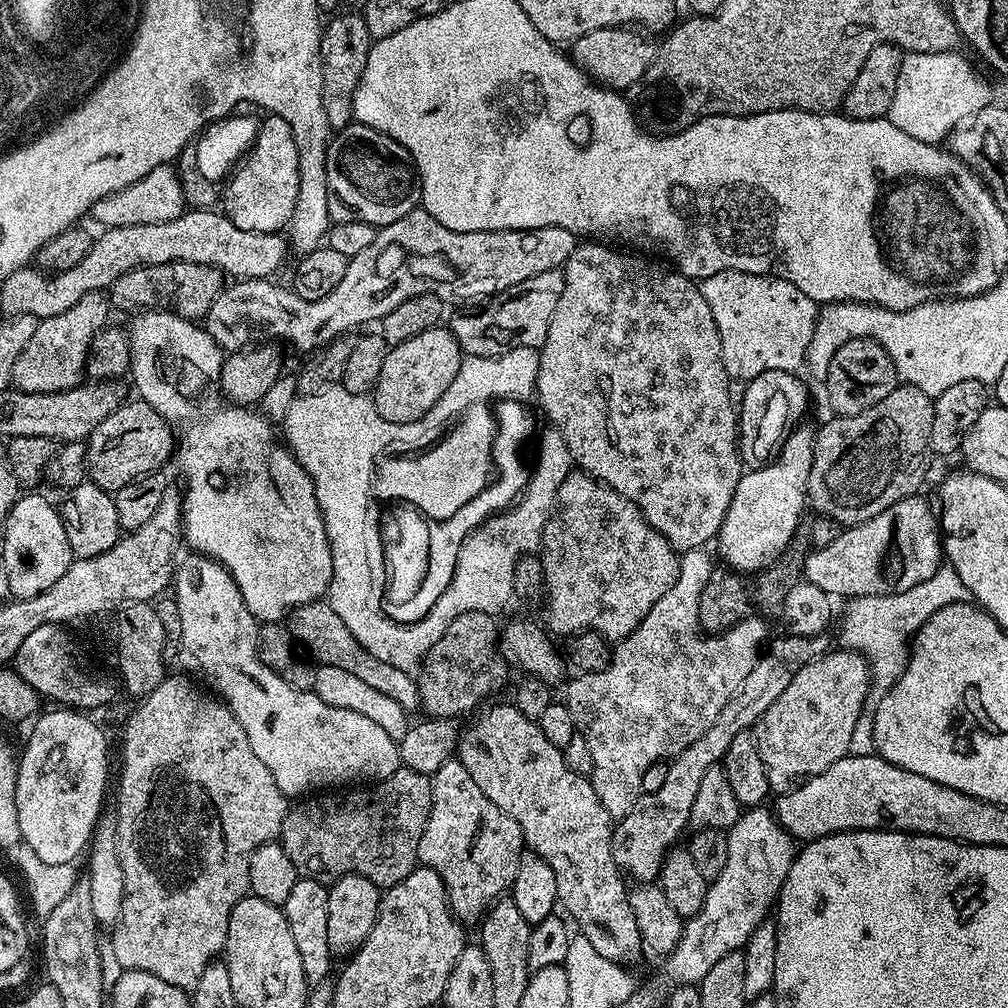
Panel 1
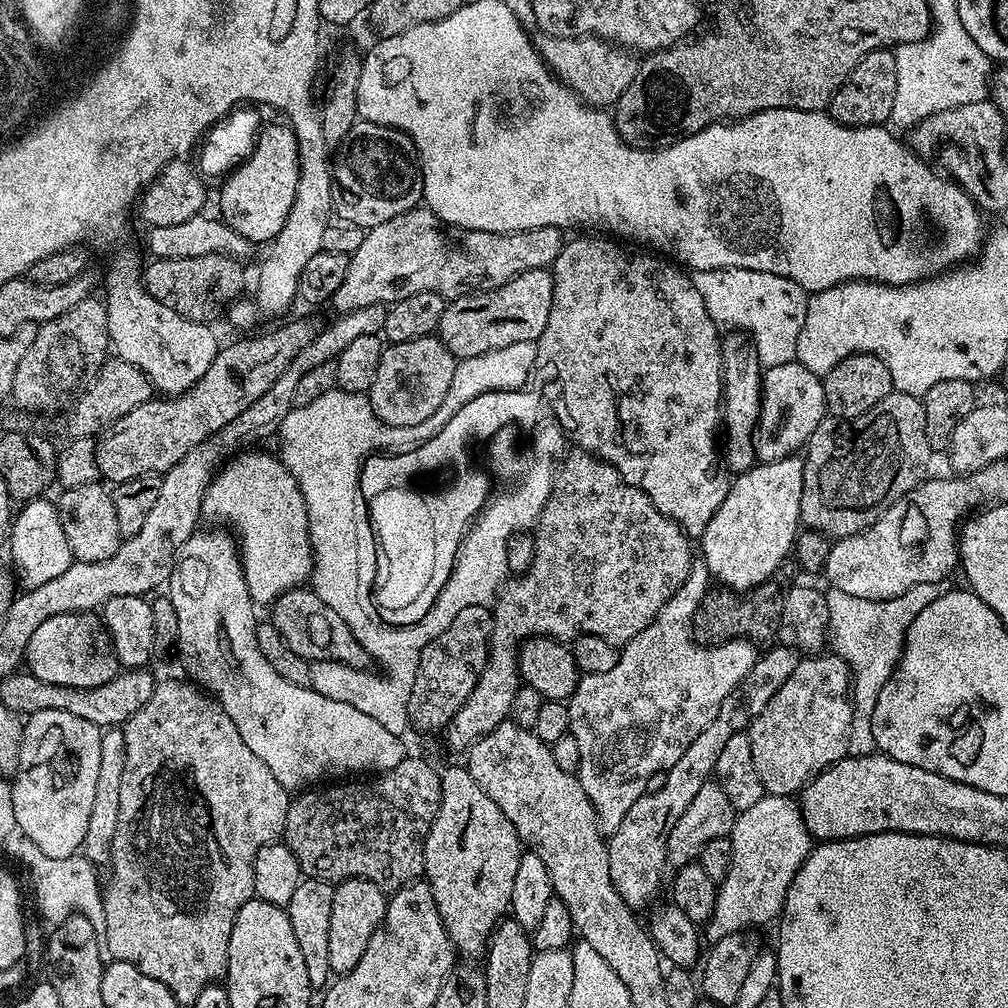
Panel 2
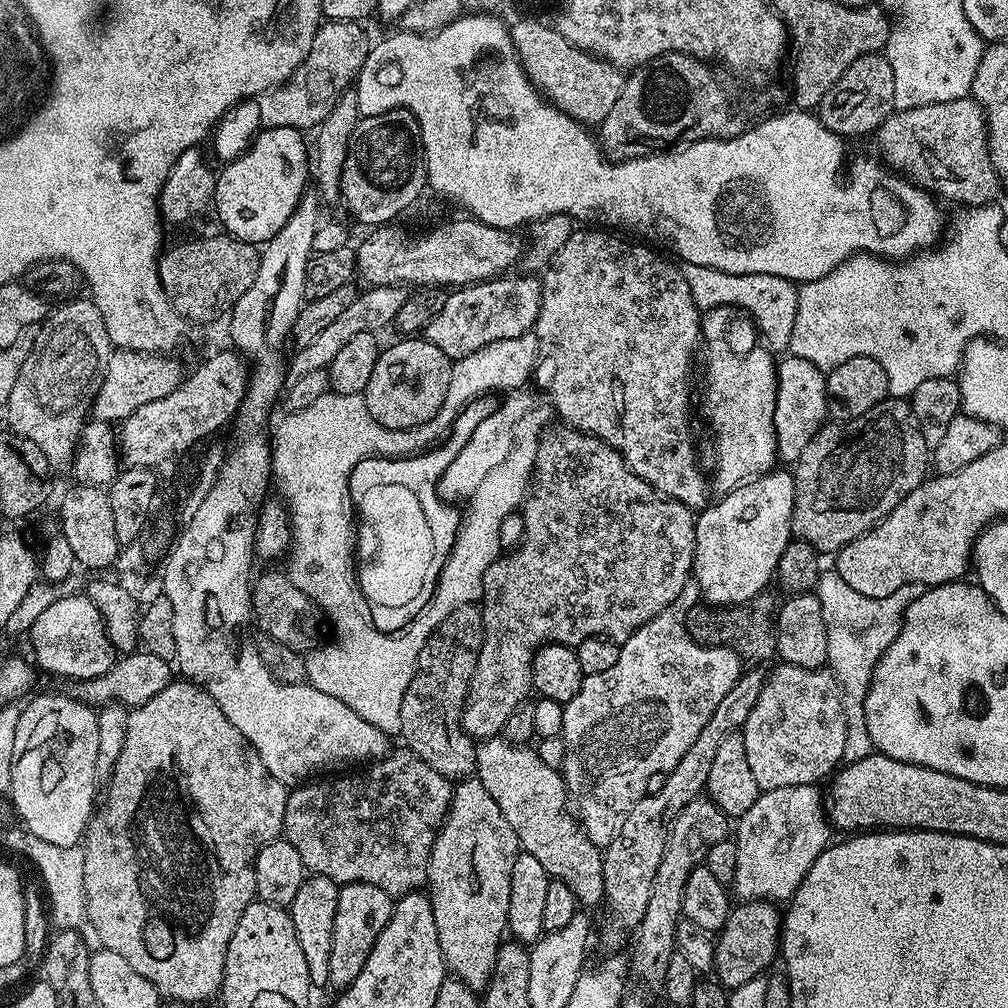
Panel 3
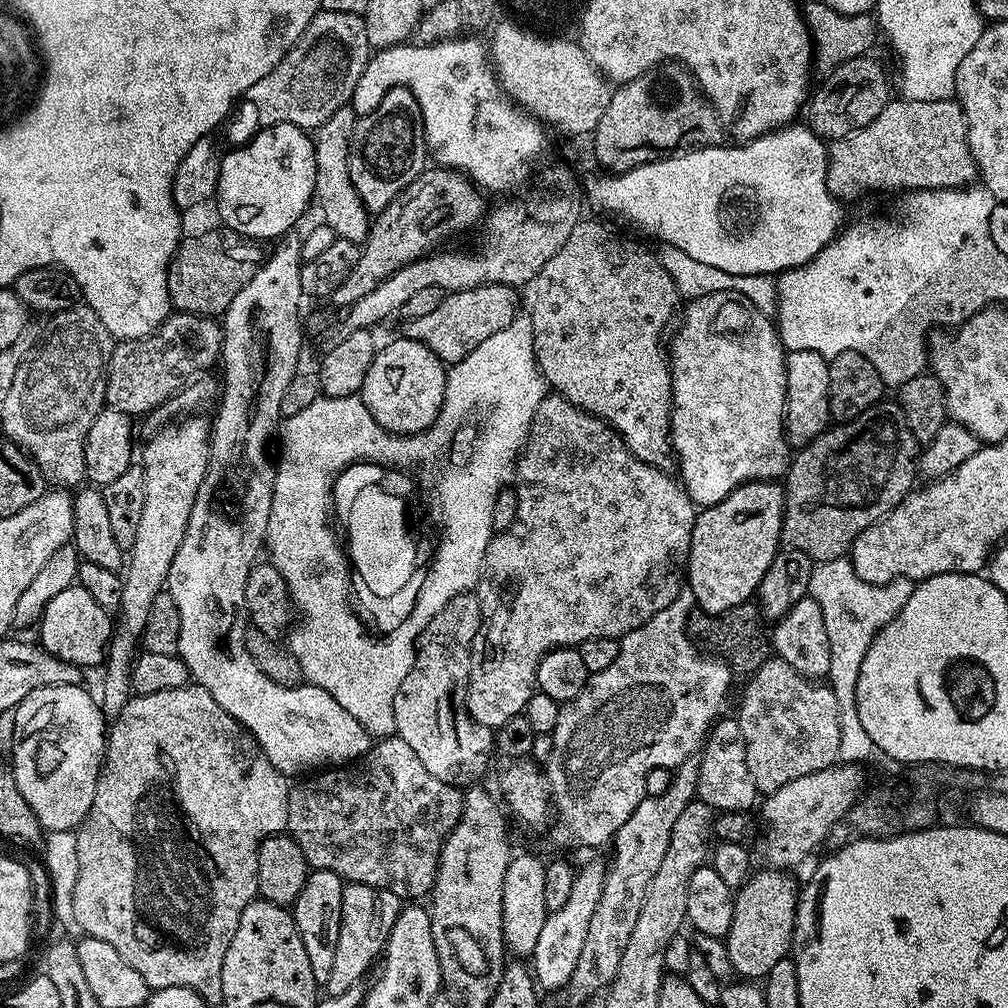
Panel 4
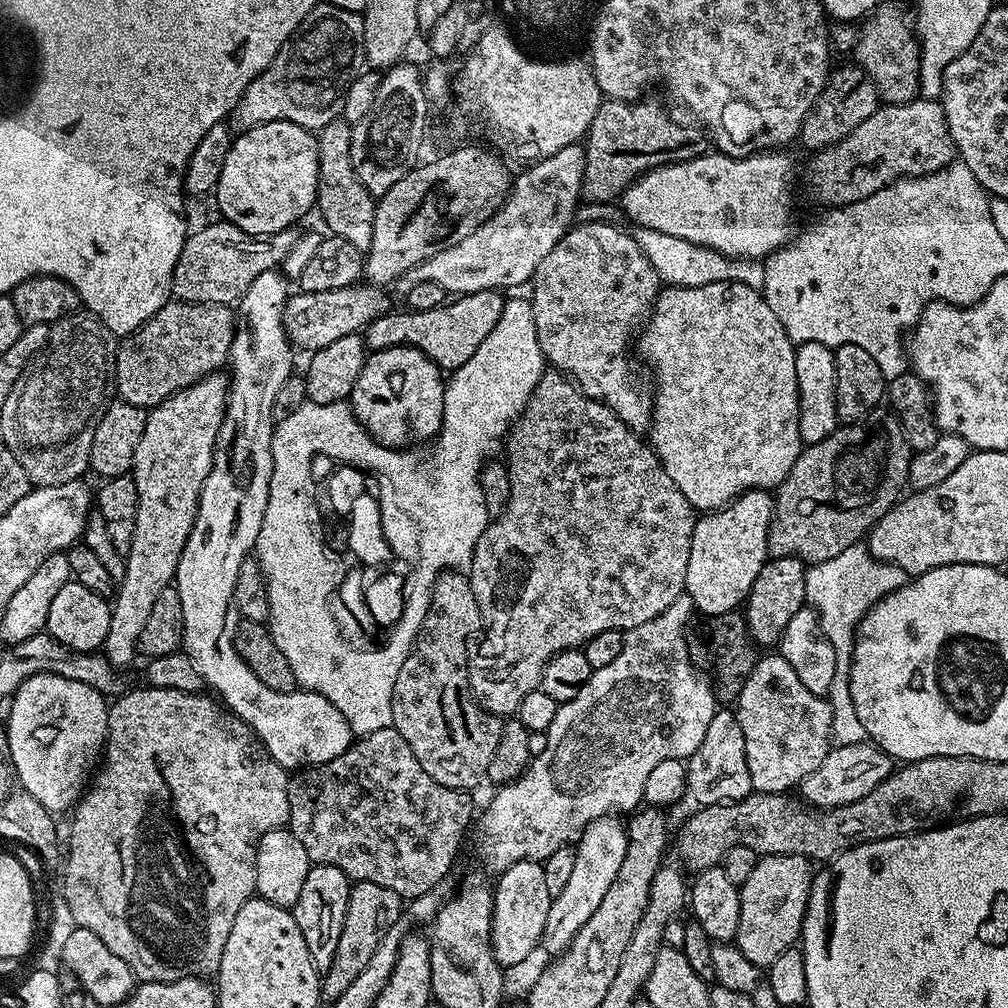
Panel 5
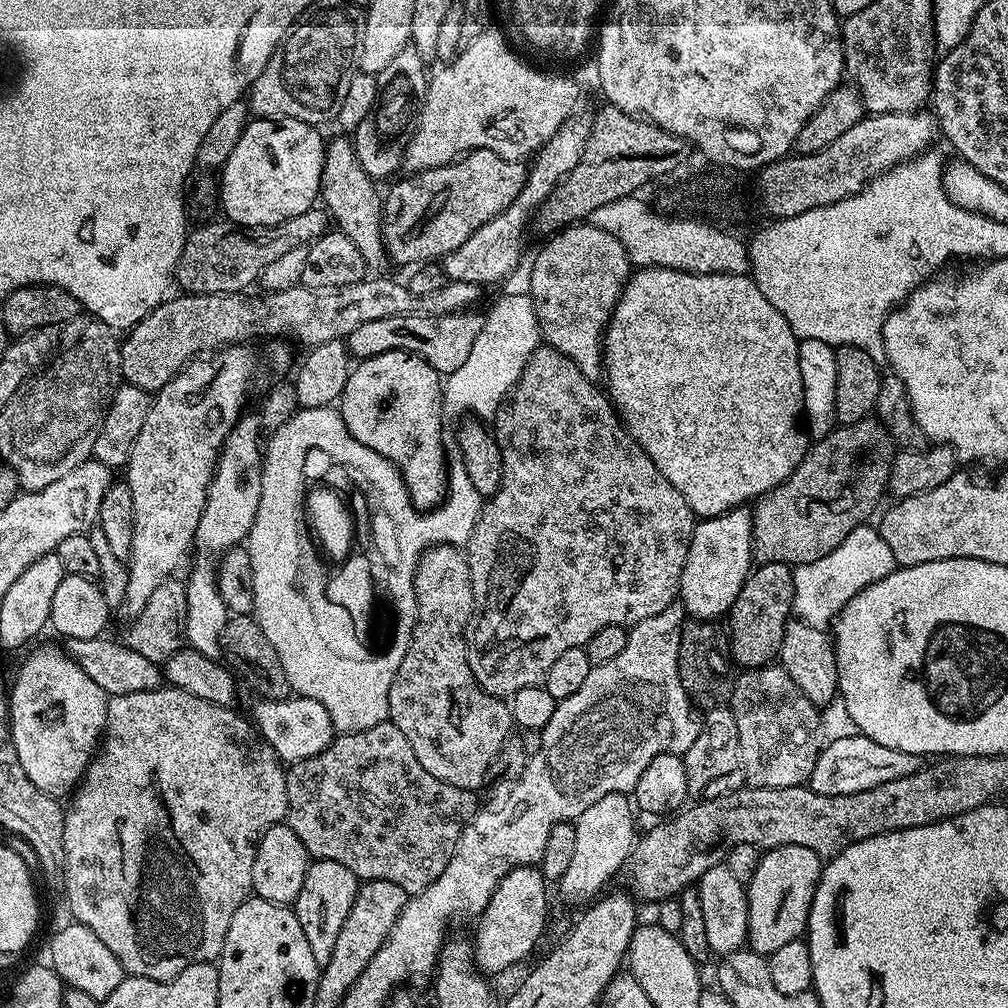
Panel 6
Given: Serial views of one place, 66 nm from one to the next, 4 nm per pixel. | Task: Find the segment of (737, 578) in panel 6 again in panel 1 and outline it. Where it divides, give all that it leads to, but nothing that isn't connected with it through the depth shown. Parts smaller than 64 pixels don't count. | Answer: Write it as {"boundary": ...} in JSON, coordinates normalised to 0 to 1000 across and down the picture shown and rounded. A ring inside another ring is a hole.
{"boundary":[[[792,423],[783,431],[770,455],[735,471],[712,533],[714,552],[718,555],[715,557],[721,563],[749,569],[779,551],[798,504],[800,508],[804,462],[808,458],[808,429],[805,424],[798,424]]]}

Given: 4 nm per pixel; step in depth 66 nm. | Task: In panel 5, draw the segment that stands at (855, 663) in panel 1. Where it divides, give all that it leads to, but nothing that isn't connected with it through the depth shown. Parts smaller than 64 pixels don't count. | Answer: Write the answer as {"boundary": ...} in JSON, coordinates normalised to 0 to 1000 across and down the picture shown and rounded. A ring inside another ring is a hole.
{"boundary":[[[758,649],[753,652],[732,692],[728,696],[728,705],[736,720],[736,732],[740,732],[740,760],[744,763],[744,776],[751,786],[781,787],[782,782],[794,780],[802,769],[806,768],[822,743],[826,741],[825,705],[820,693],[812,688],[804,688],[792,669],[788,669],[784,657],[773,649]]]}

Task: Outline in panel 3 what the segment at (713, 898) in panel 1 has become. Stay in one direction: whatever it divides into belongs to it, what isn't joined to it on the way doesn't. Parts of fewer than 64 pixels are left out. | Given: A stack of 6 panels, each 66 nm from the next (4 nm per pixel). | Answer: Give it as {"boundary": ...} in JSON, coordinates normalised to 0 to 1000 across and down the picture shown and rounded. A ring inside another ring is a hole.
{"boundary":[[[811,779],[776,780],[755,786],[748,800],[744,800],[744,804],[740,804],[728,817],[732,863],[728,865],[725,884],[729,888],[731,885],[738,895],[785,894],[804,859],[808,859],[810,852],[822,840],[825,828],[817,788]]]}

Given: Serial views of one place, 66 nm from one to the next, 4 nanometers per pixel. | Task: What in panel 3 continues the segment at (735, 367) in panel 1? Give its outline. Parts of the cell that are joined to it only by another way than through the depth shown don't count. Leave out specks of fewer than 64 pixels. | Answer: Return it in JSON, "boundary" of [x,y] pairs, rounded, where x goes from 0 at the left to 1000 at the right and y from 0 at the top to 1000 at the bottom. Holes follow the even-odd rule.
{"boundary":[[[679,262],[677,269],[681,276],[681,284],[685,284],[685,292],[688,292],[691,306],[736,306],[750,318],[757,340],[767,350],[774,351],[781,346],[784,331],[788,327],[788,312],[792,310],[792,286],[787,279],[772,276],[768,272],[720,272],[704,264],[688,262]]]}

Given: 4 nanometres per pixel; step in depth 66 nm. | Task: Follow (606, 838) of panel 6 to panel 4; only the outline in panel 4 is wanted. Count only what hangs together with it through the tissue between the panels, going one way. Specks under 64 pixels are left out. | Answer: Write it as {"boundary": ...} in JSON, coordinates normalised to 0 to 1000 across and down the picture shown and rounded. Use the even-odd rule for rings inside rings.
{"boundary":[[[591,853],[585,854],[579,862],[576,860],[569,871],[569,883],[565,883],[564,894],[558,899],[558,903],[544,906],[538,919],[538,928],[534,930],[534,938],[530,938],[526,949],[533,981],[540,983],[541,980],[544,984],[551,980],[559,981],[569,966],[577,938],[581,938],[581,923],[585,923],[585,911],[589,911],[589,903],[593,903],[593,895],[597,891],[600,864],[600,858]]]}

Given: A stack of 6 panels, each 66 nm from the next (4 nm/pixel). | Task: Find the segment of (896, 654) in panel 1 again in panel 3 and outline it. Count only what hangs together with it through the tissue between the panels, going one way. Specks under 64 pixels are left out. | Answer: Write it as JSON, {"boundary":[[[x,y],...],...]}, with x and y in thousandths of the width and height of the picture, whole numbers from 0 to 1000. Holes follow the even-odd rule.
{"boundary":[[[821,565],[810,576],[808,584],[812,597],[815,597],[815,613],[819,617],[820,662],[833,679],[837,690],[839,712],[839,744],[837,754],[842,758],[865,749],[863,724],[859,724],[857,697],[863,685],[865,670],[875,649],[891,633],[893,618],[899,605],[919,585],[915,579],[900,579],[879,593],[859,593],[843,583],[828,565]]]}

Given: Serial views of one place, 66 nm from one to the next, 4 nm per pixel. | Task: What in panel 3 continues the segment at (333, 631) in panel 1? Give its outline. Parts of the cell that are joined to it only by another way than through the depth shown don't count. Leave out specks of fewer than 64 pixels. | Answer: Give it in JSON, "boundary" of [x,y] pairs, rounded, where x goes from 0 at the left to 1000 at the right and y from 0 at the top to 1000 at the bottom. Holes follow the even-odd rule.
{"boundary":[[[281,566],[262,567],[253,572],[250,577],[250,610],[252,619],[258,622],[261,630],[272,633],[272,637],[280,637],[280,641],[288,641],[288,645],[305,649],[318,638],[317,615],[319,608],[317,602]]]}

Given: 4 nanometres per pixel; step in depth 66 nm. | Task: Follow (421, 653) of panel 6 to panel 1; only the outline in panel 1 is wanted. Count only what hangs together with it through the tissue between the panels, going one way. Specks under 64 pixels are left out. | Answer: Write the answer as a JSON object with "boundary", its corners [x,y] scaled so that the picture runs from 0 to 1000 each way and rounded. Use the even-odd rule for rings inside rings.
{"boundary":[[[463,607],[454,609],[450,617],[442,621],[438,633],[427,641],[421,650],[420,659],[415,663],[417,681],[417,702],[429,712],[452,712],[455,706],[464,706],[471,698],[479,699],[487,687],[492,687],[504,675],[505,659],[500,656],[496,647],[496,623],[492,619],[493,612],[487,607]]]}

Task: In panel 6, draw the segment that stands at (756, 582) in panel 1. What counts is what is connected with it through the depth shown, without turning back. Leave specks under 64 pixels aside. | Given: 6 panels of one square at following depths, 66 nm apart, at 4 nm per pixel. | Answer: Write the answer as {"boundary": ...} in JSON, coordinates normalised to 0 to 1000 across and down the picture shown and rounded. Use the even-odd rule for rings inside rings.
{"boundary":[[[680,614],[675,622],[673,637],[673,665],[677,673],[677,681],[683,693],[691,703],[701,704],[707,700],[718,700],[725,695],[730,671],[728,656],[724,650],[722,629],[713,618],[704,615]]]}

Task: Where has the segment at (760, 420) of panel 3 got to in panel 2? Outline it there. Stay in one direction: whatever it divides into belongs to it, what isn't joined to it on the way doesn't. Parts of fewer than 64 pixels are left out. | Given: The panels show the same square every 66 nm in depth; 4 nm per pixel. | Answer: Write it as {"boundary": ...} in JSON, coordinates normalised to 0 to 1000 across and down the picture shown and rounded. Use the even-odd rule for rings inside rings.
{"boundary":[[[726,331],[723,337],[716,341],[718,354],[718,399],[716,402],[716,429],[722,432],[722,438],[717,438],[716,452],[721,463],[727,469],[733,470],[747,463],[751,459],[750,454],[750,422],[754,419],[754,378],[756,376],[756,362],[750,355],[749,348],[740,340],[739,334],[734,331]]]}

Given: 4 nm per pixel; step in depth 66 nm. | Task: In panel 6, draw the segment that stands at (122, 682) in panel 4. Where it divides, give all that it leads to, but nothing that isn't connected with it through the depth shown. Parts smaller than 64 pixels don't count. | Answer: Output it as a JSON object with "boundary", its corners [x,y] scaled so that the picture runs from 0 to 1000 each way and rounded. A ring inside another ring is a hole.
{"boundary":[[[239,339],[191,357],[151,393],[149,411],[145,411],[145,419],[141,419],[137,435],[133,435],[125,461],[125,479],[129,482],[129,490],[133,490],[133,542],[125,558],[127,576],[121,604],[127,613],[141,609],[141,601],[145,601],[149,589],[168,575],[174,568],[171,566],[182,558],[187,544],[188,548],[191,543],[196,518],[204,502],[206,483],[214,466],[214,457],[218,455],[218,443],[224,438],[230,424],[243,412],[242,400],[250,389],[250,380],[258,365],[257,355],[246,344],[245,340]]]}

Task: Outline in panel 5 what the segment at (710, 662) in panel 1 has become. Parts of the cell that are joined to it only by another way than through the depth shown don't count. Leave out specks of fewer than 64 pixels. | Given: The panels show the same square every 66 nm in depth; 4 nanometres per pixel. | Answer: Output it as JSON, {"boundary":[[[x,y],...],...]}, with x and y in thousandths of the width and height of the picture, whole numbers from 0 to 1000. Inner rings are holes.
{"boundary":[[[680,589],[669,593],[653,613],[622,624],[617,649],[613,649],[605,661],[588,665],[581,681],[577,681],[565,696],[556,699],[550,716],[546,716],[541,726],[539,747],[527,753],[519,770],[493,781],[492,791],[485,796],[484,803],[477,810],[475,807],[476,826],[472,833],[476,838],[472,845],[485,866],[501,865],[510,855],[519,853],[539,855],[550,843],[574,834],[587,813],[632,805],[639,793],[641,772],[649,760],[662,753],[682,755],[688,744],[692,744],[704,712],[708,712],[712,704],[712,695],[705,674],[691,666],[683,652],[679,624],[687,606],[687,594]]]}

